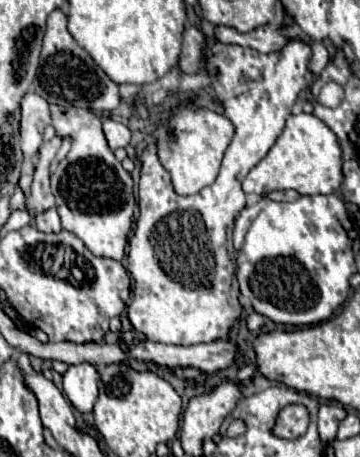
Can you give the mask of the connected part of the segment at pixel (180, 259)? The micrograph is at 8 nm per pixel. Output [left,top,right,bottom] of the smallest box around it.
[127,38,311,346]

